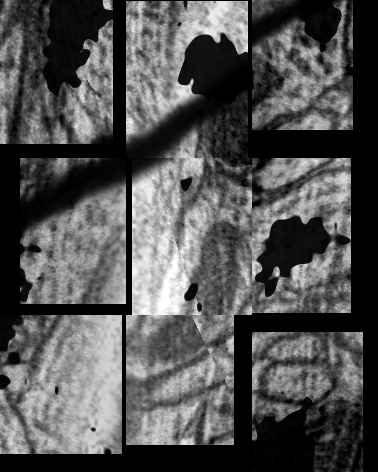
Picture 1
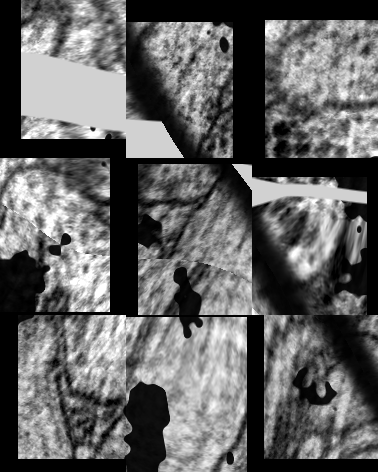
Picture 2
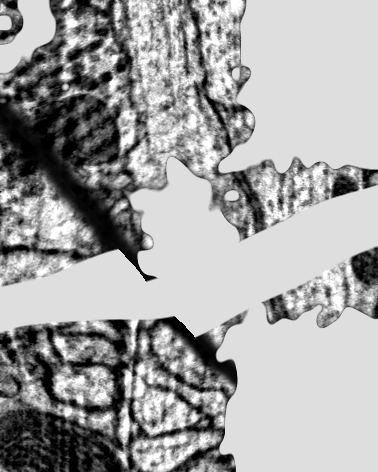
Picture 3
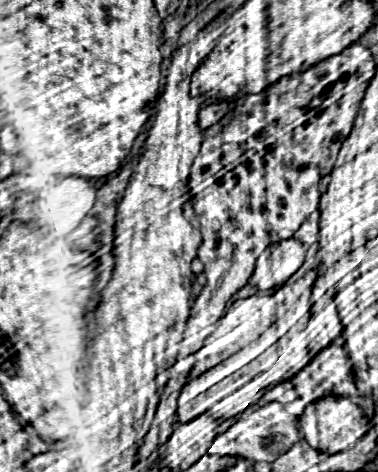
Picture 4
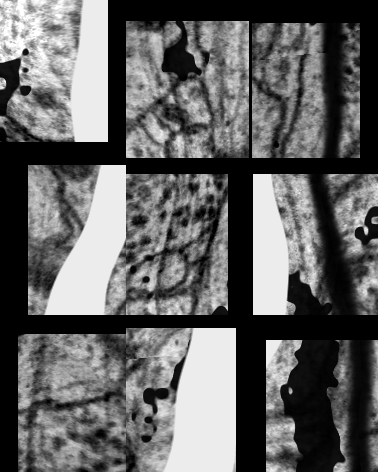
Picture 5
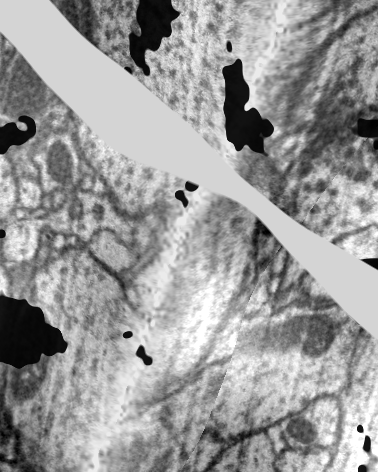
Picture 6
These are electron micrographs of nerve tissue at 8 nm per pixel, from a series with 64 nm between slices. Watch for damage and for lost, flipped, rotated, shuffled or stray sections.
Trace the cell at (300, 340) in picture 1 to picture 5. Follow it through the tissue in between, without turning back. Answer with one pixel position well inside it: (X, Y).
(191, 101)

